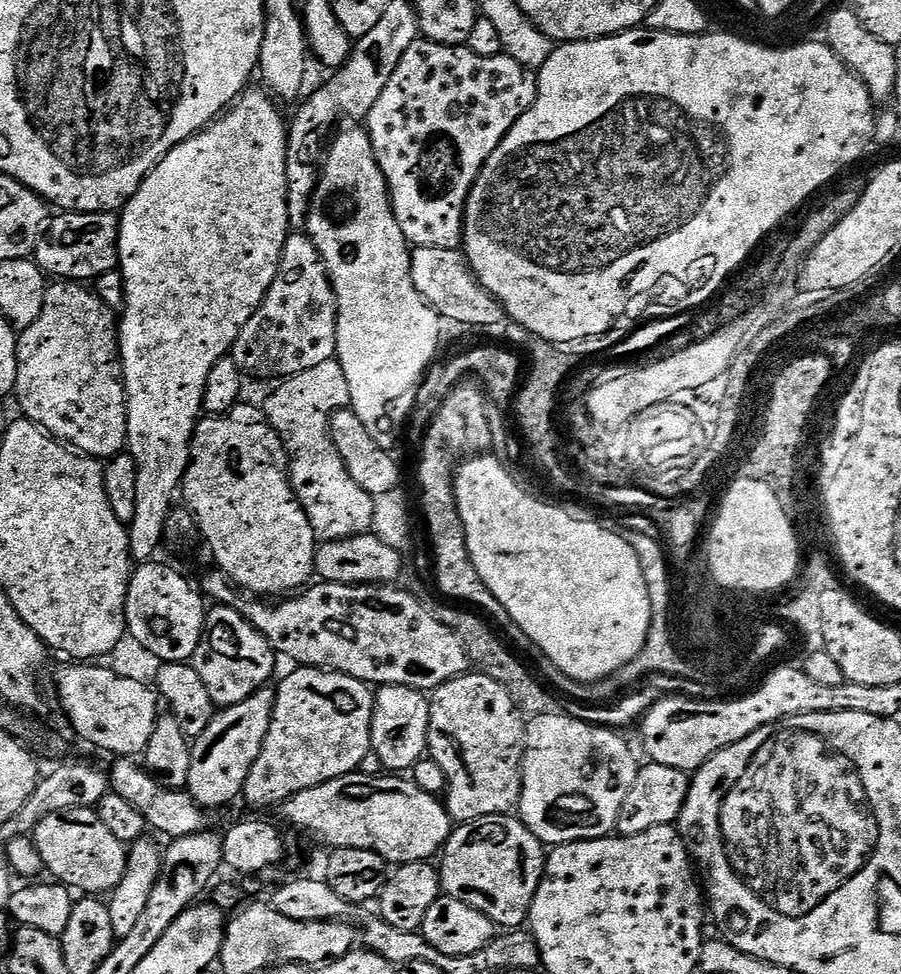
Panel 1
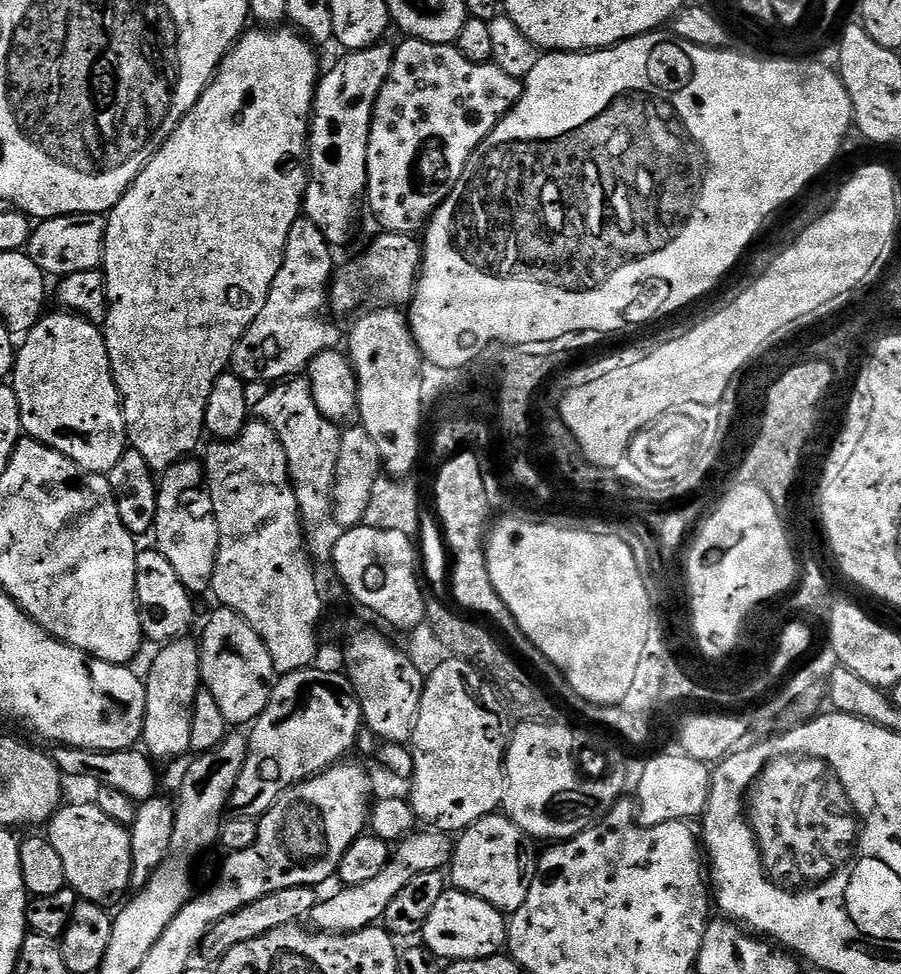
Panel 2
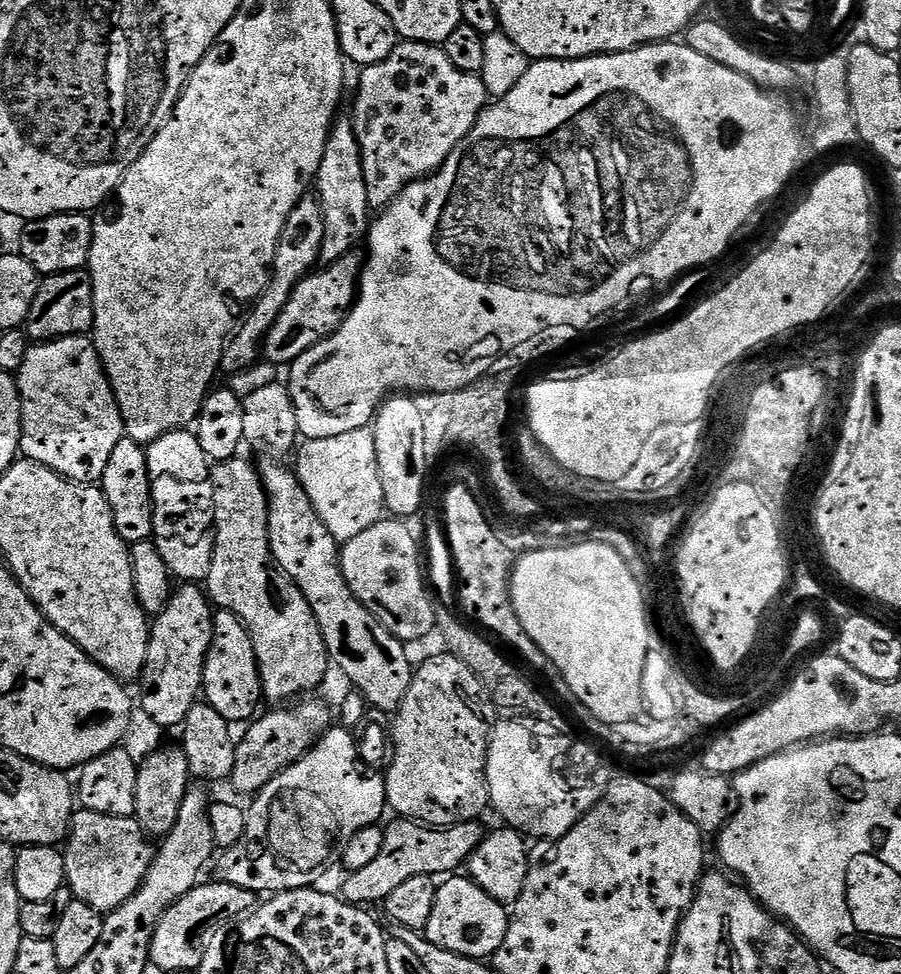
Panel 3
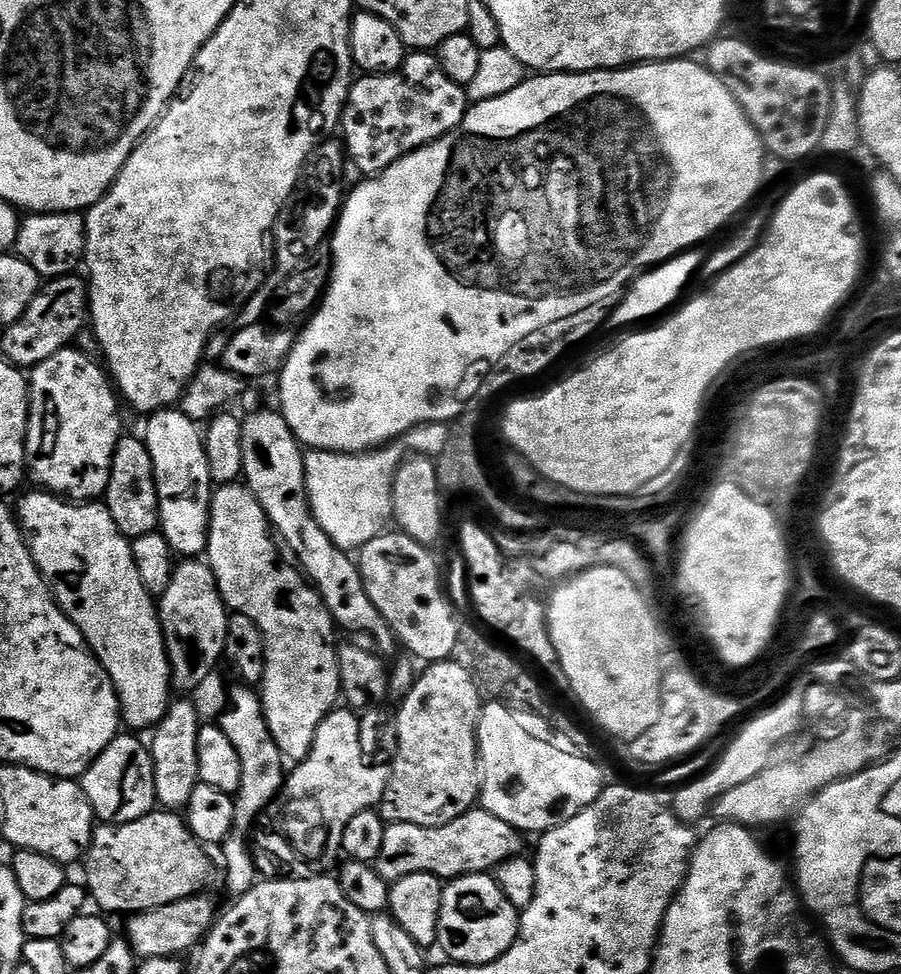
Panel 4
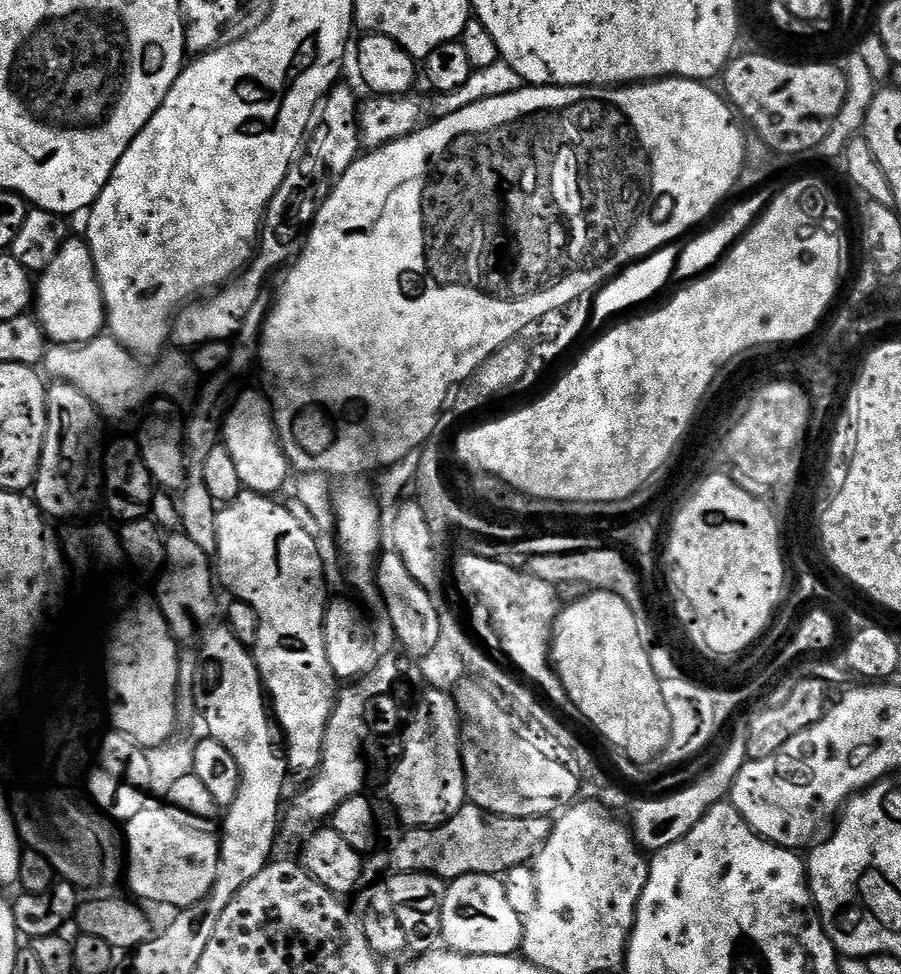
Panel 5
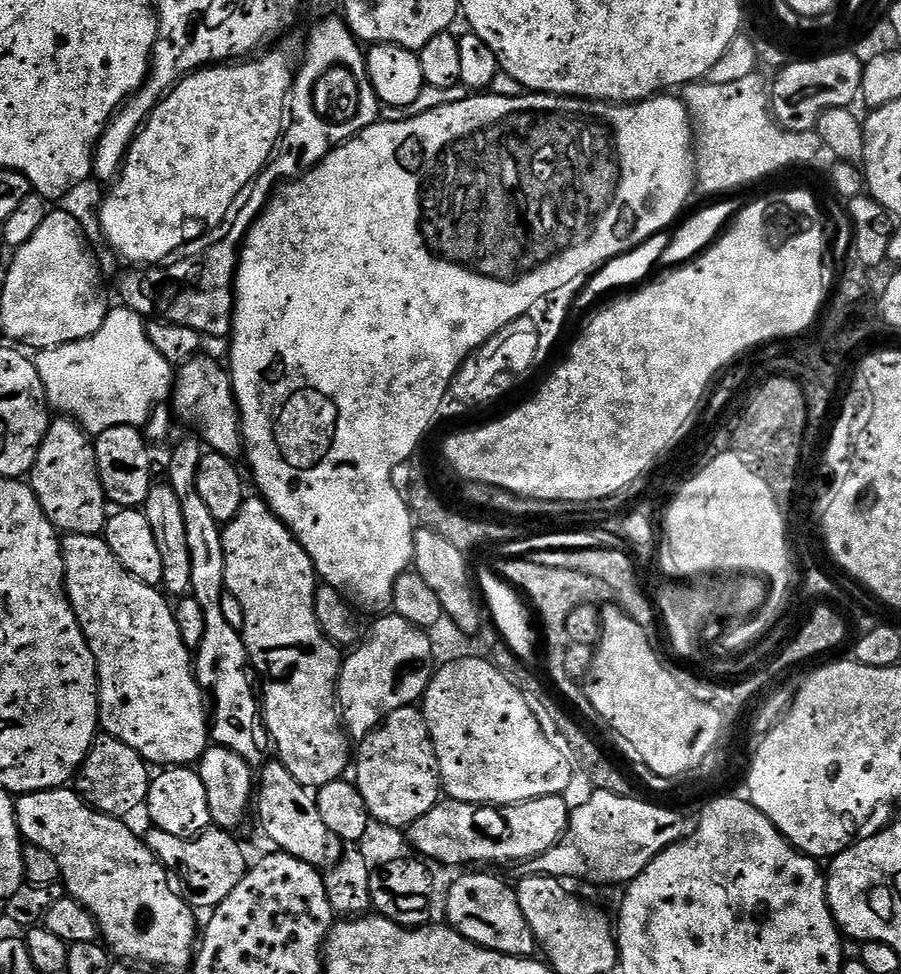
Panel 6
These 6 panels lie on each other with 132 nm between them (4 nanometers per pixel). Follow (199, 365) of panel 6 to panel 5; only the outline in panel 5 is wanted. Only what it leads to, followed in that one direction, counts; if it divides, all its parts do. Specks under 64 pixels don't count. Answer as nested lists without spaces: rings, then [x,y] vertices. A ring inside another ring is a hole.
[[[245,390],[232,402],[232,408],[224,419],[223,447],[230,450],[238,478],[247,491],[263,496],[272,496],[288,480],[290,465],[280,449],[280,435],[272,418],[269,401],[265,393]]]

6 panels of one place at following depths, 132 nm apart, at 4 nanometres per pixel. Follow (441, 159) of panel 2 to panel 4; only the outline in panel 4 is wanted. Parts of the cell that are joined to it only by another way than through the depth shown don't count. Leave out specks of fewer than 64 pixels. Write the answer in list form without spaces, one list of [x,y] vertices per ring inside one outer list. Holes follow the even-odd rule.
[[[416,50],[405,55],[394,72],[361,75],[348,91],[338,128],[344,131],[342,144],[351,167],[353,164],[364,172],[360,174],[371,178],[407,152],[431,144],[457,128],[469,107],[465,85],[450,82],[431,51]]]

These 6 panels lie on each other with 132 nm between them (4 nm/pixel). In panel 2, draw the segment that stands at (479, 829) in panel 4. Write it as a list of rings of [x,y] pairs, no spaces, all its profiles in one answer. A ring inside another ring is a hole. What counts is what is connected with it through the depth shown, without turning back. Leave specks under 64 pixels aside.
[[[416,830],[404,837],[395,845],[389,855],[386,866],[370,882],[341,887],[341,892],[333,894],[329,900],[321,899],[310,913],[311,927],[321,932],[339,934],[341,932],[360,932],[363,928],[373,927],[383,921],[386,906],[390,906],[390,898],[410,882],[418,874],[439,872],[447,869],[452,861],[454,840],[449,833],[435,830]]]

